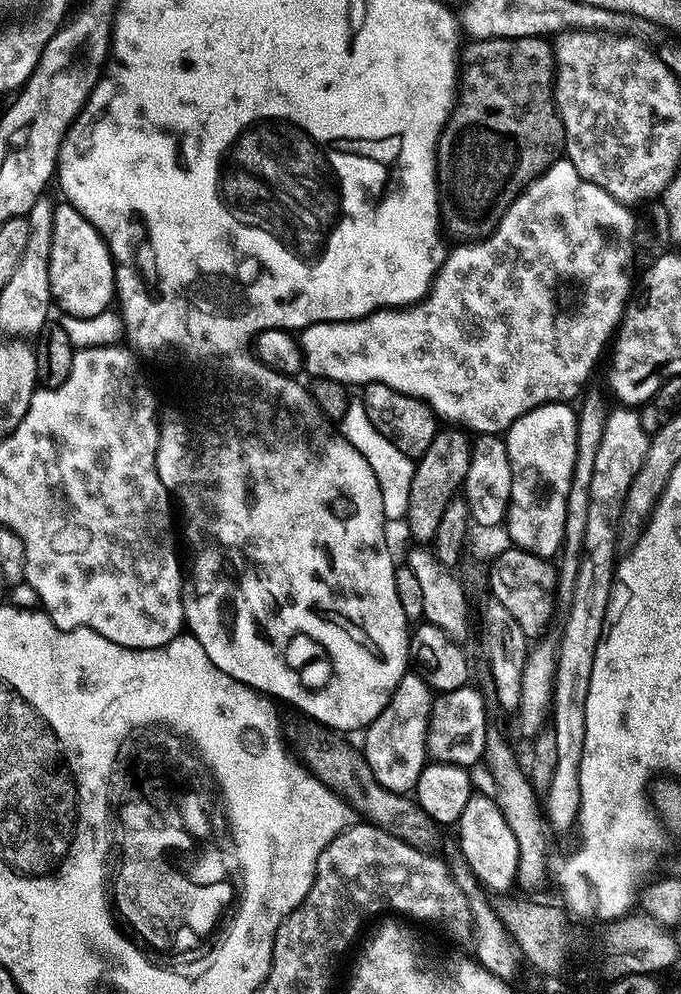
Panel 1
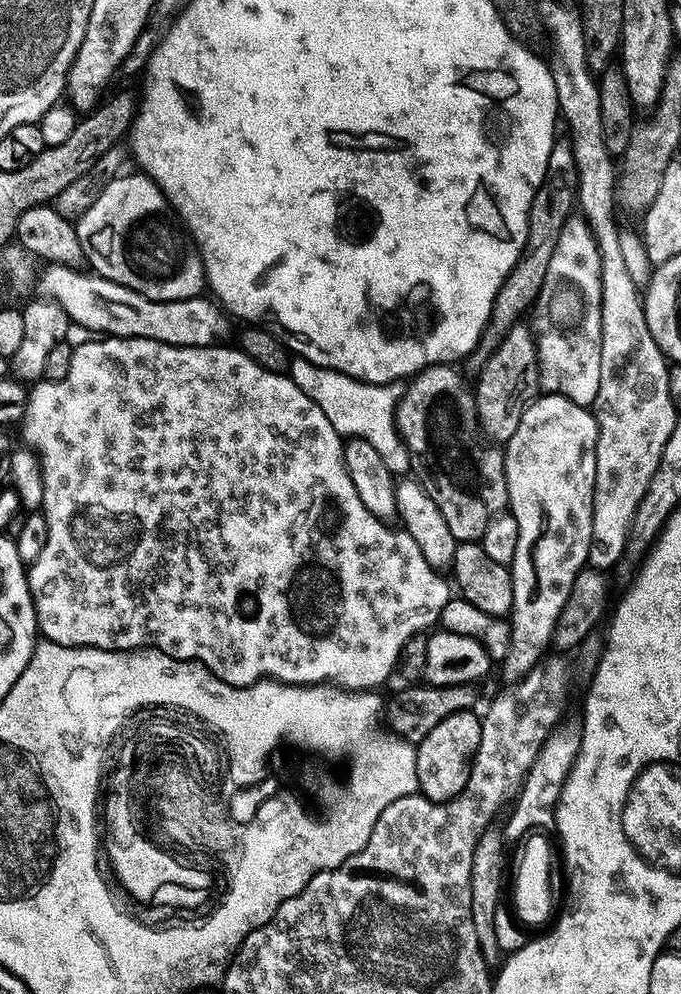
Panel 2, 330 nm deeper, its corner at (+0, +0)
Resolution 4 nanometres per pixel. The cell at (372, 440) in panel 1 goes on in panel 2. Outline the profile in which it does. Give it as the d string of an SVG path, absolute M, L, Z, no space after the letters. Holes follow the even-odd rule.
M303 358L293 359L290 369L292 380L330 418L330 426L342 438L364 440L375 450L380 463L393 477L404 478L412 472L412 453L401 442L396 429L396 404L402 398L405 385L399 380L389 384L368 384L355 380L333 368L320 368Z

